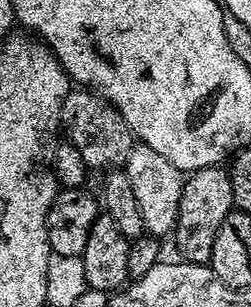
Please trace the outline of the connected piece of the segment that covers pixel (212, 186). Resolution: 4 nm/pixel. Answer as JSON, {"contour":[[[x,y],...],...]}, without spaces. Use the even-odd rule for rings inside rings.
{"contour":[[[226,167],[198,168],[184,179],[173,239],[186,263],[207,264],[210,261],[213,242],[217,242],[217,230],[221,230],[225,218],[234,208],[231,174]]]}

